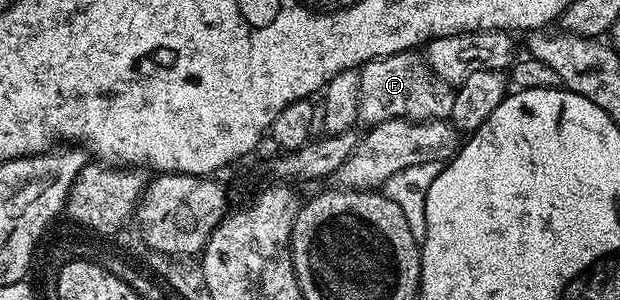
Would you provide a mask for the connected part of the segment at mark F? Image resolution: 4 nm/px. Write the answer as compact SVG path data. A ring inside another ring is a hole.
M413 50L397 52L361 65L357 72L357 118L362 125L372 126L388 120L440 120L451 116L454 89L438 82L426 64L426 57L417 54Z

